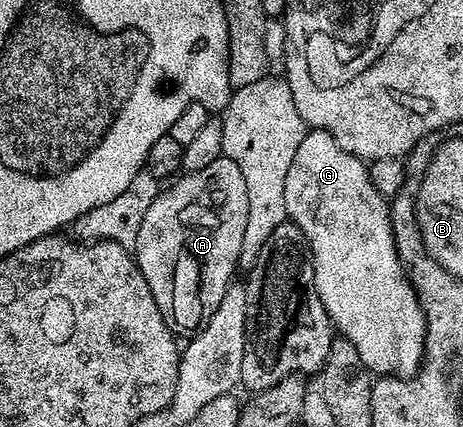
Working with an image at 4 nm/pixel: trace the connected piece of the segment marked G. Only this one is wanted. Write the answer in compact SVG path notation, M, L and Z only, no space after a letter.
M307 129L304 140L300 140L300 148L296 148L296 156L288 168L288 176L284 176L284 204L286 205L286 217L291 222L295 222L304 232L308 240L308 248L312 256L312 272L314 273L314 283L316 292L320 296L320 304L324 304L324 312L330 318L331 327L341 337L346 338L360 352L360 360L364 360L367 370L374 376L409 376L417 374L418 369L422 367L424 355L426 352L426 317L422 311L422 303L418 300L418 294L414 291L414 285L411 284L409 277L398 258L398 249L394 243L394 222L390 218L390 210L387 199L382 197L370 179L370 172L367 163L363 159L352 156L344 152L336 144L336 140L328 132L323 130Z

